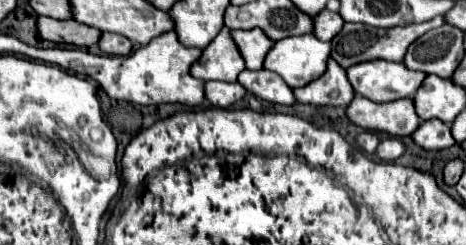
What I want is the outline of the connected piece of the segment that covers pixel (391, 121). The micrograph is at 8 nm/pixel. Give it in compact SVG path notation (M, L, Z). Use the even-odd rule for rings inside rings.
M355 96L347 108L347 116L361 128L387 132L391 136L409 136L421 124L413 98L399 98L377 104L365 96Z

